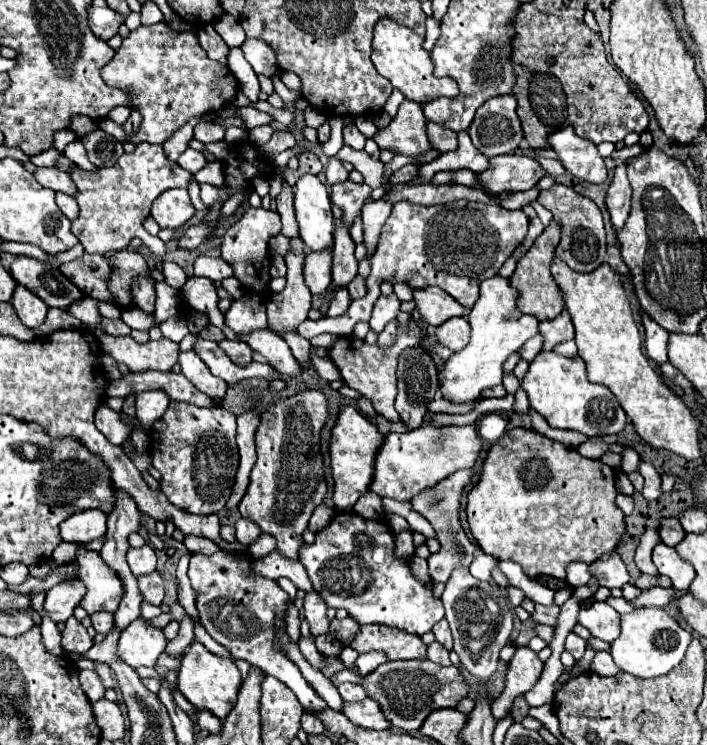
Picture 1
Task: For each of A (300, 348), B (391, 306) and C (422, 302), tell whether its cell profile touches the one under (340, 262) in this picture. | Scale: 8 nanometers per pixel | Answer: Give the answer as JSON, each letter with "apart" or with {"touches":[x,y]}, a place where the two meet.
{"A":"apart","B":"apart","C":"apart"}

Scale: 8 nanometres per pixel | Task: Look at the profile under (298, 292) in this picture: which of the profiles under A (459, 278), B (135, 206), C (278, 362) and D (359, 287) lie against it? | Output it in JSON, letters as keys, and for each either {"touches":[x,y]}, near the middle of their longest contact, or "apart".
{"A":{"touches":[301,323]},"B":"apart","C":{"touches":[274,331]},"D":"apart"}

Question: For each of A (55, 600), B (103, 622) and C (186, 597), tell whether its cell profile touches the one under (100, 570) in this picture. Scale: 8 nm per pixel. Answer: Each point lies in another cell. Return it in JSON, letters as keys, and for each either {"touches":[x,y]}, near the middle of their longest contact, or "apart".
{"A":{"touches":[85,586]},"B":{"touches":[102,610]},"C":"apart"}

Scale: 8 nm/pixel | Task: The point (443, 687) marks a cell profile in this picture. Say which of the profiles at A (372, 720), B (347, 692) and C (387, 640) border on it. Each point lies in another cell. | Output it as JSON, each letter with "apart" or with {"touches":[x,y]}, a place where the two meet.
{"A":{"touches":[381,709]},"B":{"touches":[364,689]},"C":{"touches":[406,659]}}

